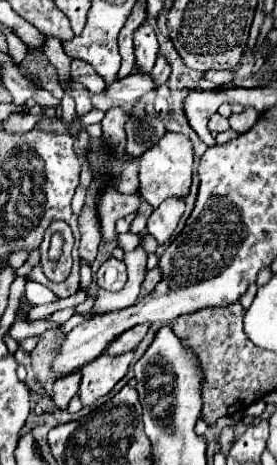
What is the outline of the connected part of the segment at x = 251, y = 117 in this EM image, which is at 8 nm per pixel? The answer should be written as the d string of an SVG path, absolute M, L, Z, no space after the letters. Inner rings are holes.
M245 107L241 113L233 113L229 117L229 123L231 123L231 129L235 129L237 133L245 133L249 127L255 125L259 117L259 111L253 109L253 107Z

